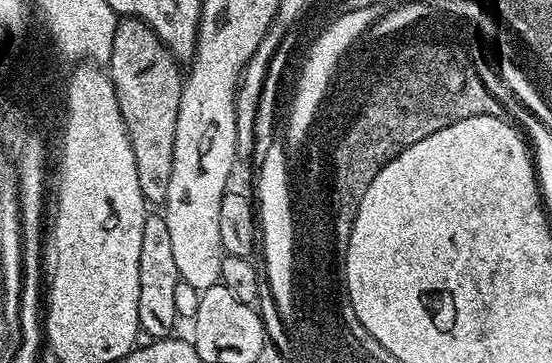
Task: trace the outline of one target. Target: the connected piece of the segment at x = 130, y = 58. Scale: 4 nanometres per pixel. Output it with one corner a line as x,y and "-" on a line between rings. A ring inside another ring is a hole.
122,17
118,22
112,42
112,55
108,64
108,76
114,84
116,103
132,143
132,155
136,159
136,179
140,179
140,191
147,202
165,202
168,195
168,179
172,179
172,155
176,143
176,119
180,107
180,95
184,84
184,73
170,50
148,26
134,17

